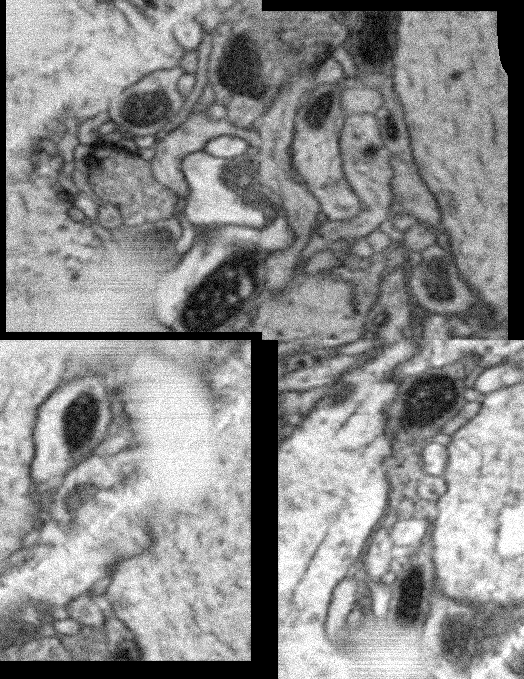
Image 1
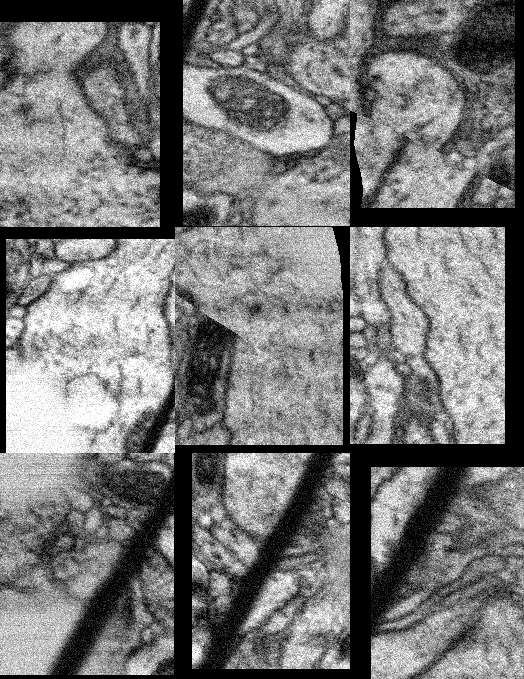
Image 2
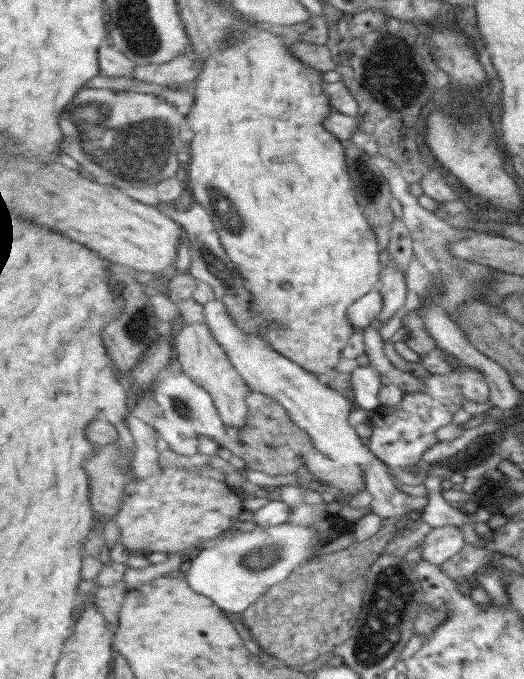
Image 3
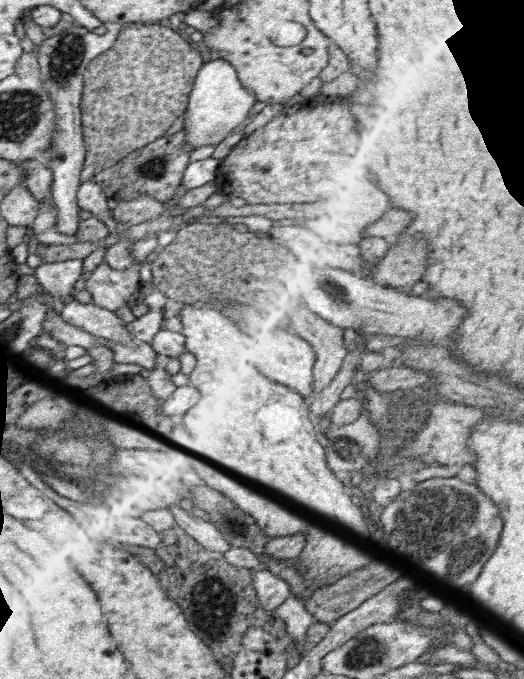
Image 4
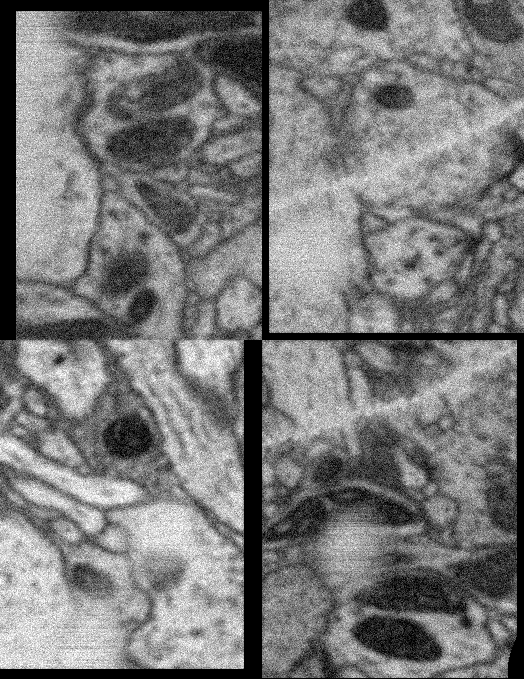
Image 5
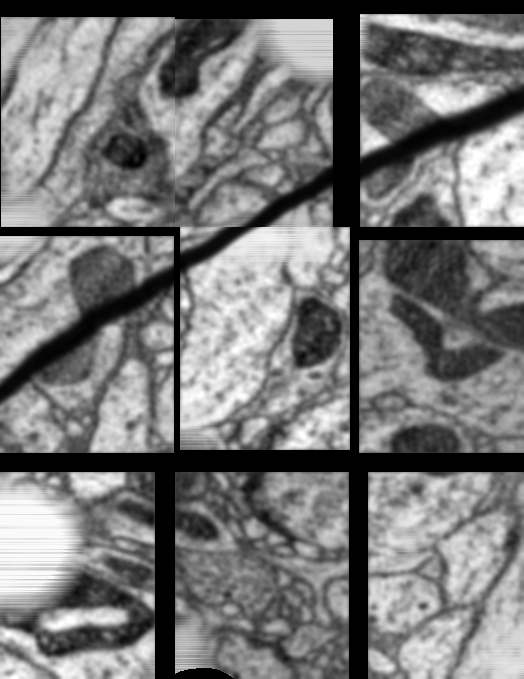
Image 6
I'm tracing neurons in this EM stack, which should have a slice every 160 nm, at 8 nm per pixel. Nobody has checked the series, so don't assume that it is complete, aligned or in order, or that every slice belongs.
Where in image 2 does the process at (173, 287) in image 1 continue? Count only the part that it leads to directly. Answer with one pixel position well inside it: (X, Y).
(169, 666)

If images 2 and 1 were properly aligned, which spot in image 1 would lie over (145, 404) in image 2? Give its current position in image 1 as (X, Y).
(24, 508)

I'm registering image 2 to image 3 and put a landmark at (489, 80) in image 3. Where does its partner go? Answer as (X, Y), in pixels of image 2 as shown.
(382, 55)

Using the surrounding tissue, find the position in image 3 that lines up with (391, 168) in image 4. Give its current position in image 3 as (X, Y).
(60, 480)

